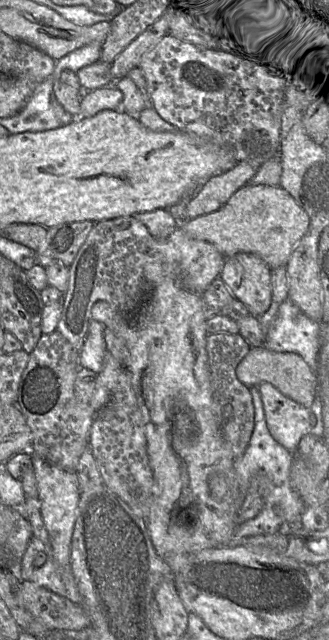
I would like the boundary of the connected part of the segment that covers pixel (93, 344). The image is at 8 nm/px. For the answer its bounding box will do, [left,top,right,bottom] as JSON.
[80,320,107,373]

